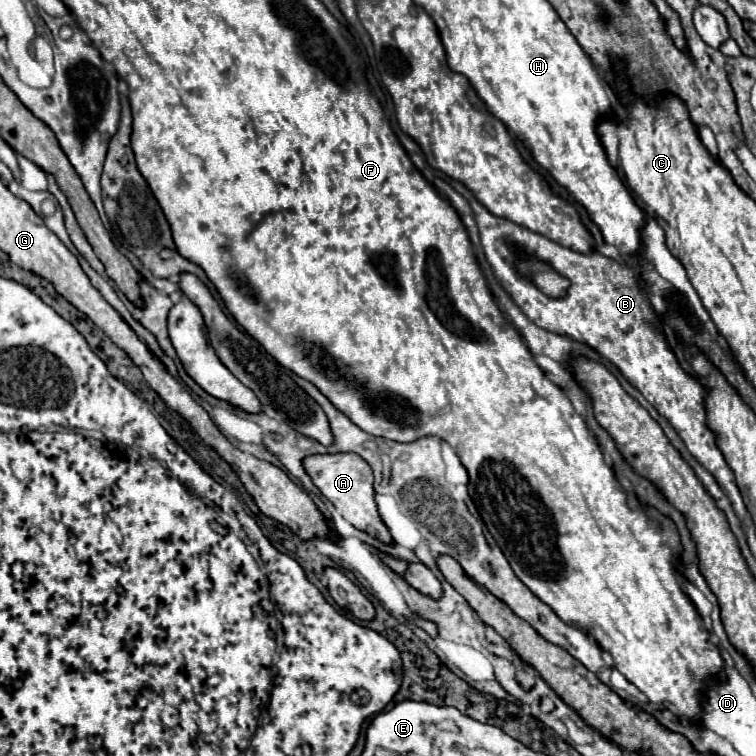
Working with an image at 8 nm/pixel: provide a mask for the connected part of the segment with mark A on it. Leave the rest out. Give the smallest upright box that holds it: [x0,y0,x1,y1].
[303,453,393,543]

